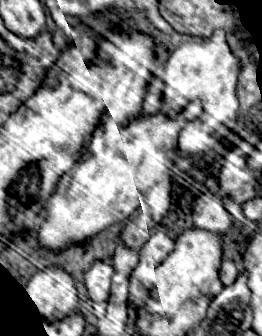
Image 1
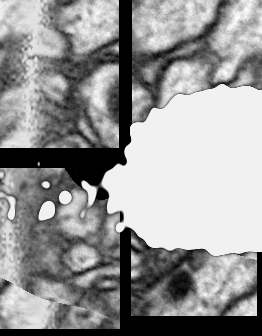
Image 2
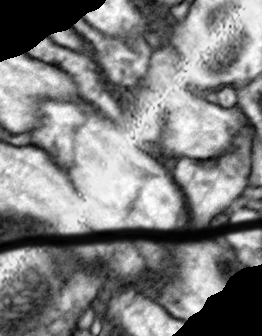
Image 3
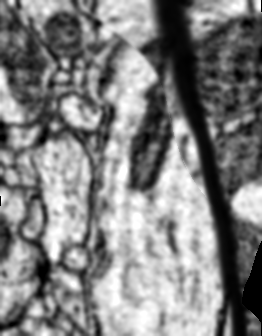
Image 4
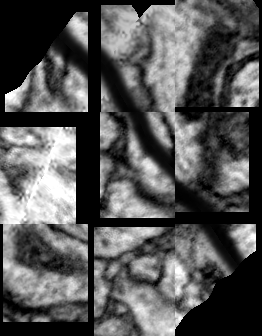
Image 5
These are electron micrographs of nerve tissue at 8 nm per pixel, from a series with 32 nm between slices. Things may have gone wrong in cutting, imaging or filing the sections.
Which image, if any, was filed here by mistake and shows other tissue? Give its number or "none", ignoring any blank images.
4

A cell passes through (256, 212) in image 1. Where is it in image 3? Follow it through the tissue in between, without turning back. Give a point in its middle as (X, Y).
(163, 64)

